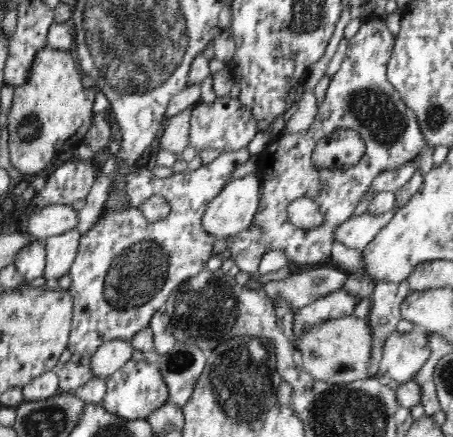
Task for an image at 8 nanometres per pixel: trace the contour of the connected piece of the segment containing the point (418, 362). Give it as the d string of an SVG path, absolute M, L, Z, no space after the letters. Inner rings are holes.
M413 330L405 334L394 332L383 346L379 371L385 375L386 379L396 380L398 384L414 381L414 378L419 374L422 366L424 366L424 362L430 358L430 352L428 334L422 330Z

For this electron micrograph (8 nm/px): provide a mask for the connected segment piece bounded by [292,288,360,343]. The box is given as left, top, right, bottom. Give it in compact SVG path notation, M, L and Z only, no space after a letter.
M342 288L330 292L328 296L319 298L304 308L297 309L294 312L292 330L297 339L296 343L300 340L300 336L312 326L316 326L316 323L352 315L359 302L360 299L356 295L353 296Z

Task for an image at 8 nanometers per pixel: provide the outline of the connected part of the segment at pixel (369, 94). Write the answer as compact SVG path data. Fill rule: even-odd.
M374 17L362 24L347 43L345 57L339 70L330 79L310 129L296 134L284 131L280 138L265 146L258 211L252 226L228 239L231 259L240 271L256 277L262 256L271 250L282 250L292 267L308 264L312 267L328 262L332 257L338 226L352 217L362 196L370 190L374 178L381 172L410 162L426 148L426 139L420 130L416 113L406 106L387 77L387 64L395 42L396 36L390 33L385 20ZM336 129L354 129L360 133L366 142L366 152L354 166L318 170L311 158L314 145ZM303 196L314 200L324 214L325 222L319 228L300 230L287 219L287 207Z

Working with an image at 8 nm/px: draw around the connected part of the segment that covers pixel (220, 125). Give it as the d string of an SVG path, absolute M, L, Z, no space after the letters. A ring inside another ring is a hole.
M229 95L216 97L211 104L199 101L192 107L189 142L198 152L207 148L219 150L220 153L242 150L250 144L257 132L259 128L251 110L239 99L234 99Z

